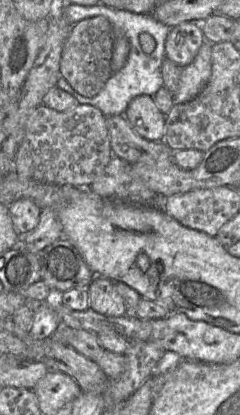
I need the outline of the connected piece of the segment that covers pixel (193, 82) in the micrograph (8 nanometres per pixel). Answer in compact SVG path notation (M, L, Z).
M205 41L194 60L181 68L179 87L173 93L175 103L195 98L207 85L212 73L212 43Z

